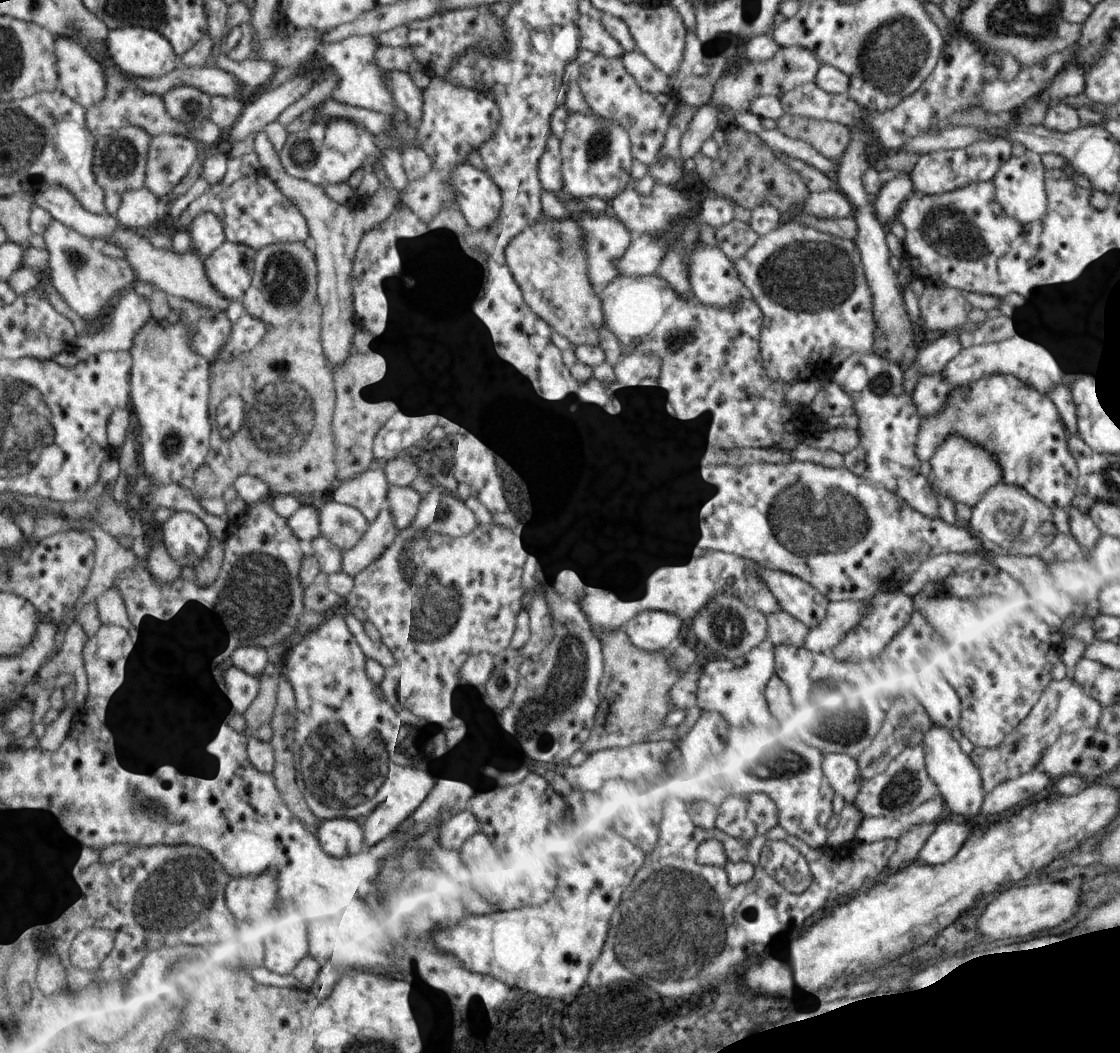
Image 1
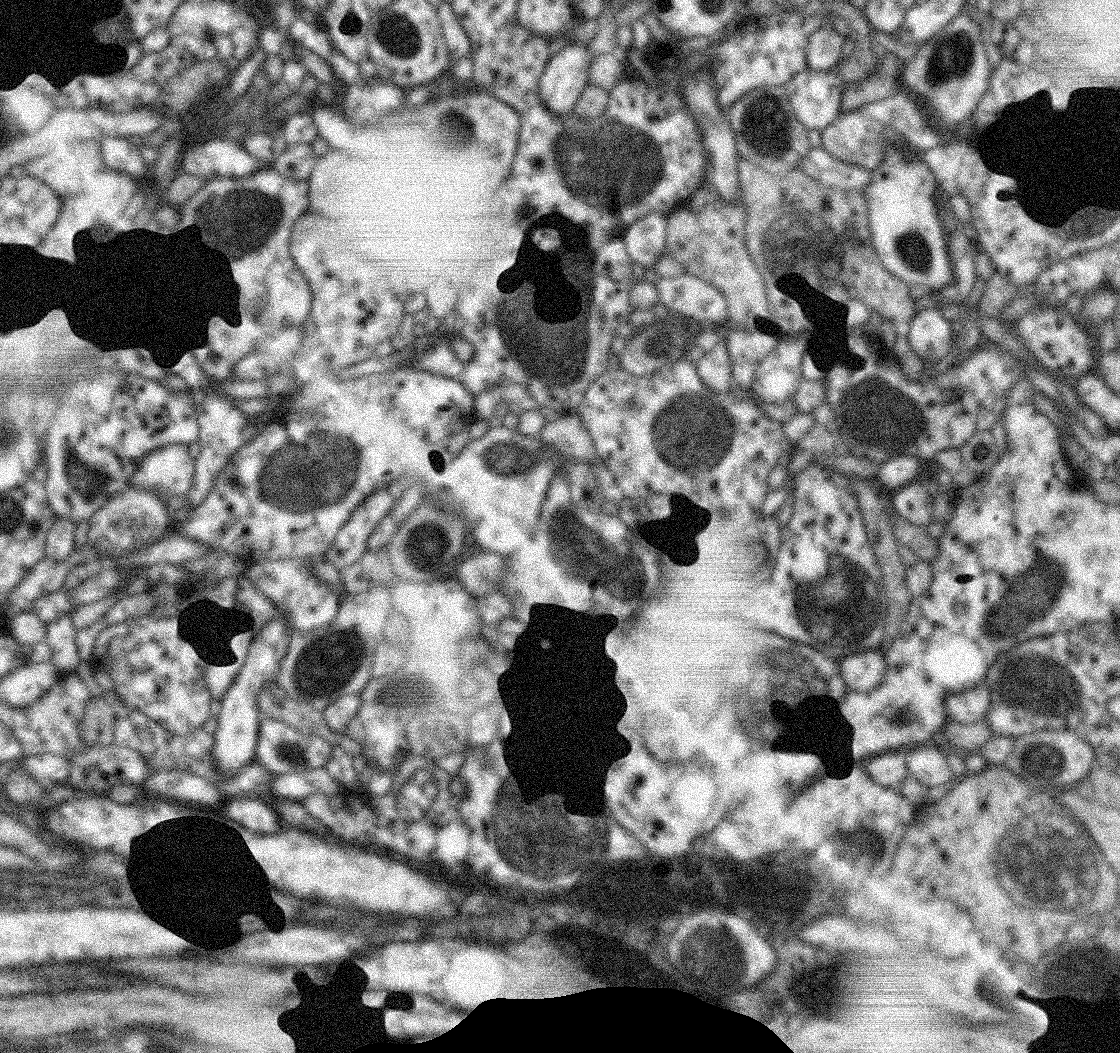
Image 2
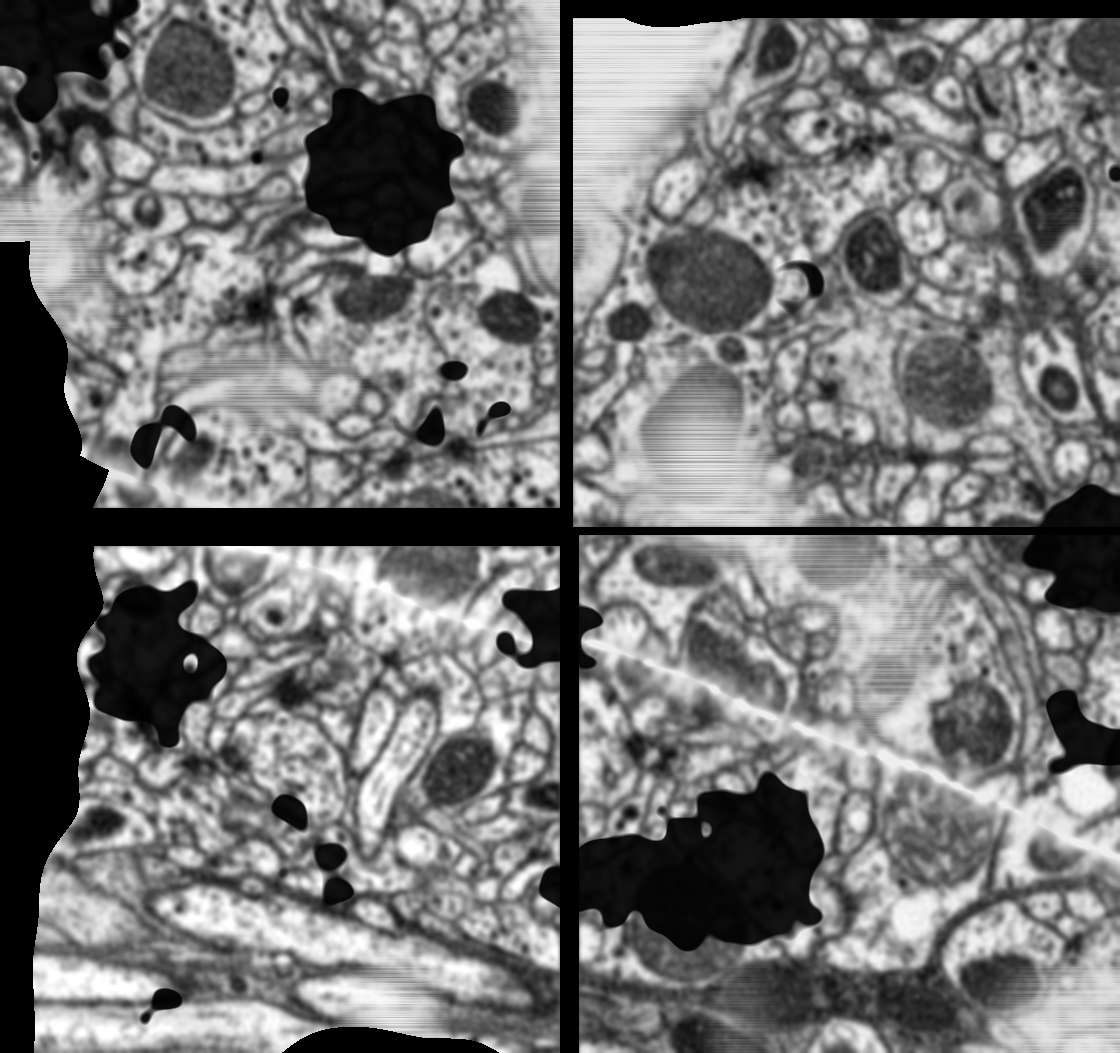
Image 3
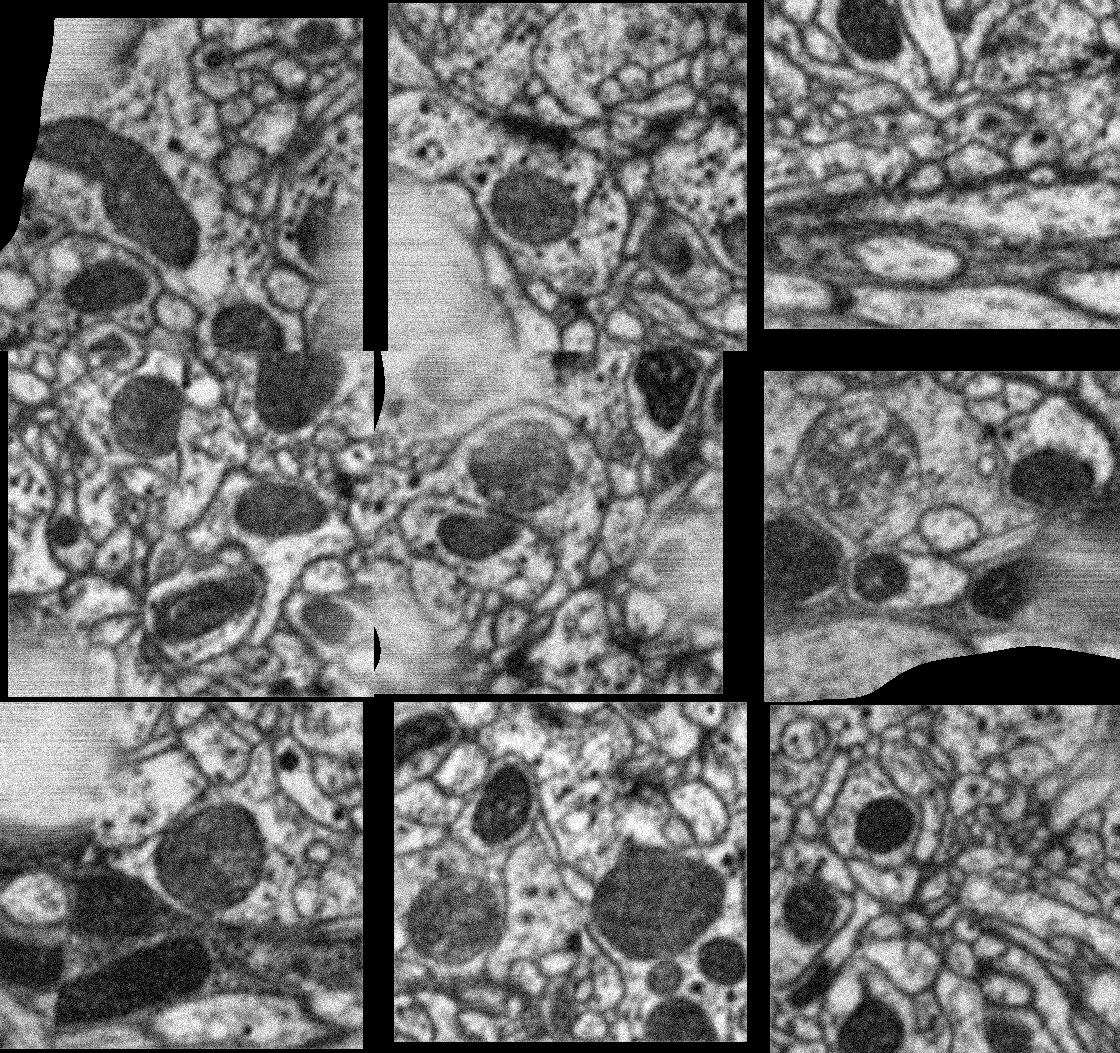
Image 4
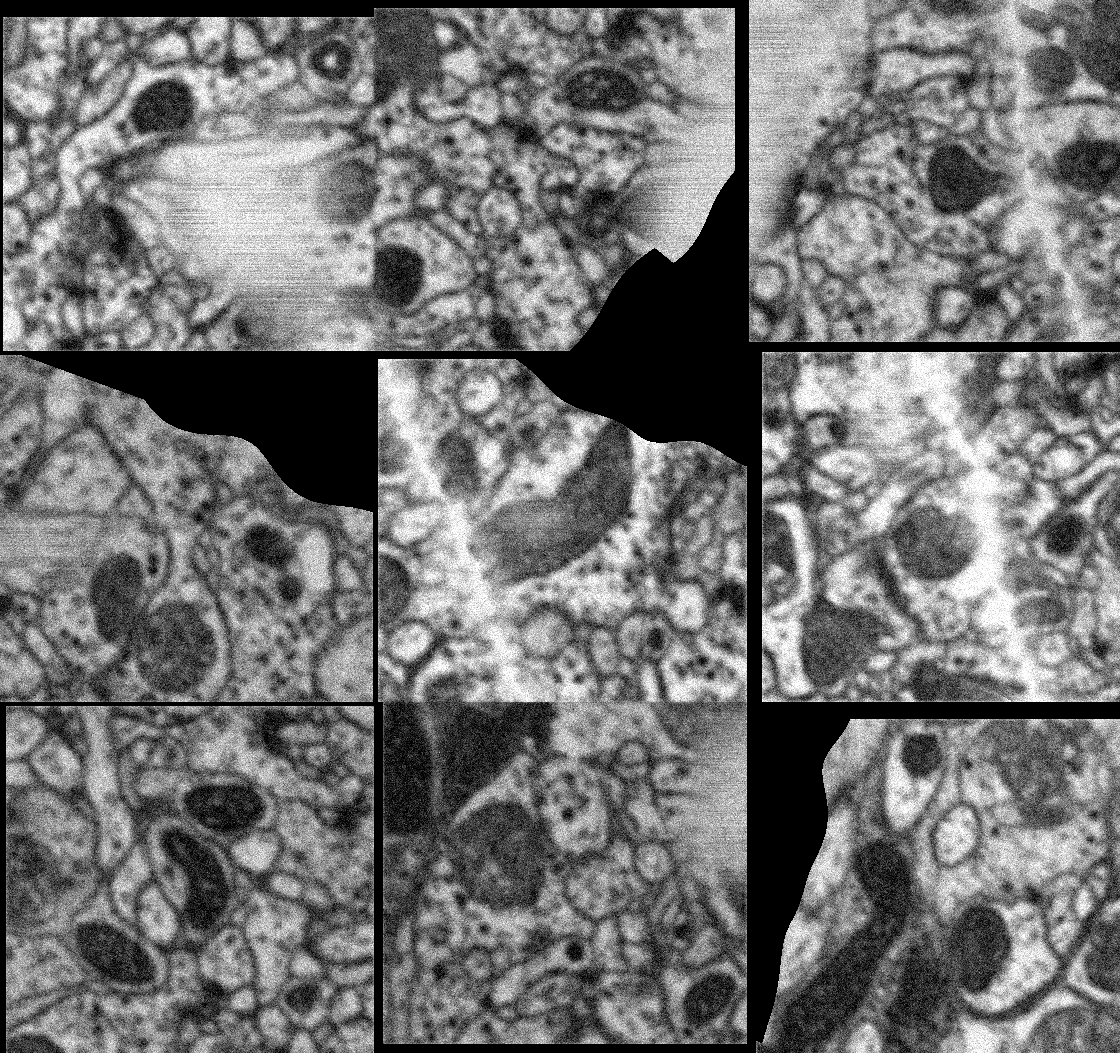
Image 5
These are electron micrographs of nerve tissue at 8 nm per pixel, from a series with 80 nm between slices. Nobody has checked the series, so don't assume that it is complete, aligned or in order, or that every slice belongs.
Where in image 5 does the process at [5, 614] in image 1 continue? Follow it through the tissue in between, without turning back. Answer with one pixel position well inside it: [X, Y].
[82, 474]

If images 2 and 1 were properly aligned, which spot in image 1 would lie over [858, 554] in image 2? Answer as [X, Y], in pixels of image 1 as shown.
[313, 721]

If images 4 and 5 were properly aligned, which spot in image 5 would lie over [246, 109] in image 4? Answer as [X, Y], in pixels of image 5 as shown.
[597, 660]

